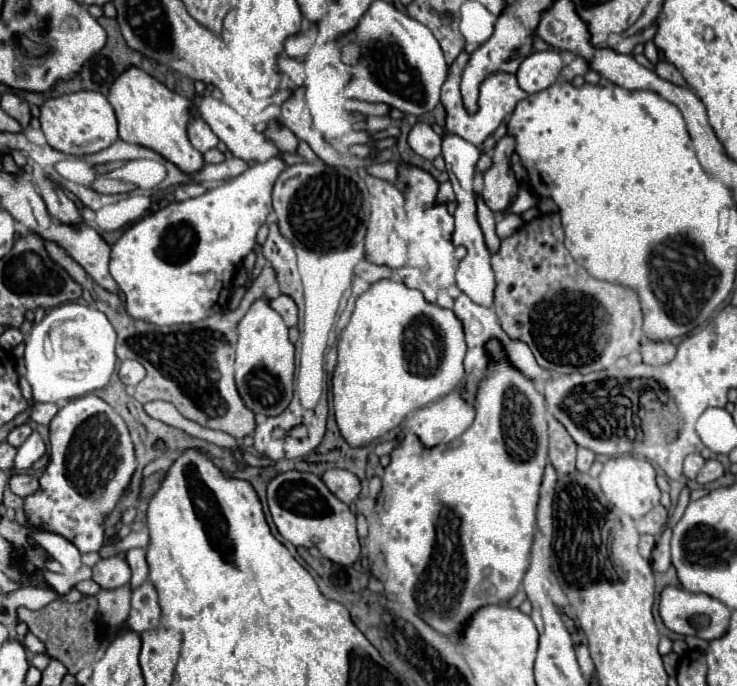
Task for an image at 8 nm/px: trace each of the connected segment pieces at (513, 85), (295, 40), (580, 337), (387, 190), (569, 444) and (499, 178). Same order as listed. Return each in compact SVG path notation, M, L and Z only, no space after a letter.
M463 51L455 61L453 65L449 67L449 75L447 75L447 81L443 83L441 87L441 103L445 107L445 113L447 113L447 125L445 129L449 133L457 133L459 137L463 137L465 141L473 143L475 147L483 147L485 139L503 123L503 119L507 115L513 113L515 105L519 101L523 101L527 97L527 93L517 85L517 79L513 73L503 73L503 71L495 71L495 73L489 73L485 77L485 81L481 83L479 87L479 101L477 101L477 111L475 113L465 113L463 109L463 99L461 99L461 91L459 91L459 83L461 83L461 75L463 75L463 69L469 61L469 53Z
M315 25L307 33L299 33L299 35L289 37L285 41L285 53L289 57L293 57L293 59L303 57L303 55L307 55L311 51L313 43L315 43Z
M557 213L539 215L533 221L525 223L513 237L503 239L501 249L491 257L491 265L493 265L495 279L497 279L495 313L499 321L501 321L503 309L509 309L511 301L519 301L523 299L523 295L529 295L529 299L537 297L541 301L537 307L535 321L529 321L527 325L521 323L515 333L509 329L509 337L525 341L533 349L533 355L537 357L537 363L541 367L555 371L559 375L593 373L593 371L607 369L619 357L629 355L629 335L631 335L631 351L639 349L641 339L643 339L643 329L641 329L643 313L641 313L637 293L623 285L613 285L609 281L593 279L581 265L577 265L563 245L563 227L561 227L561 219Z
M367 175L365 183L367 183L369 195L371 195L371 221L369 221L369 229L367 229L367 237L365 237L365 259L375 263L375 265L385 265L389 269L399 269L407 261L407 245L393 231L393 221L395 221L395 217L403 217L405 215L405 207L403 207L405 205L405 197L389 181L383 181L383 179Z
M549 421L549 461L557 473L573 473L575 471L575 451L577 445L569 437L567 429L557 421Z
M505 135L493 147L493 165L483 175L483 199L493 213L507 211L511 197L517 193L519 185L511 169L511 155L515 151L515 137Z

